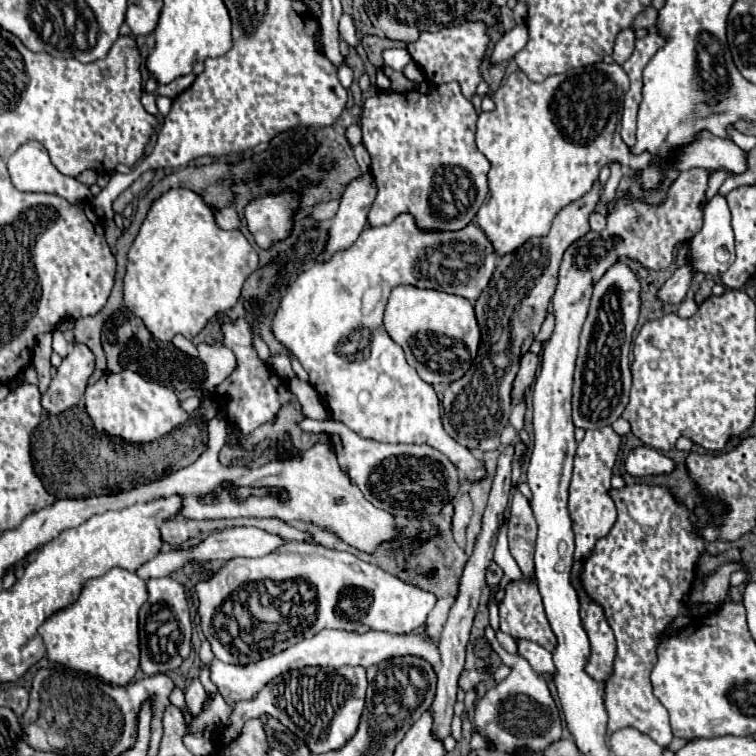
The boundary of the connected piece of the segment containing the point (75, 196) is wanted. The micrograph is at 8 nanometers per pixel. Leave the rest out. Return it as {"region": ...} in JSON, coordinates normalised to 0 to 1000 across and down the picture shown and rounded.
{"region":[[[33,187],[12,210],[9,210],[9,224],[12,224],[12,234],[17,239],[17,245],[25,253],[44,253],[44,255],[73,255],[86,261],[89,266],[99,269],[99,266],[120,266],[123,258],[118,253],[115,245],[104,242],[97,234],[86,234],[83,229],[75,226],[75,221],[65,213],[65,205],[60,202],[57,192],[49,192],[49,187]]]}

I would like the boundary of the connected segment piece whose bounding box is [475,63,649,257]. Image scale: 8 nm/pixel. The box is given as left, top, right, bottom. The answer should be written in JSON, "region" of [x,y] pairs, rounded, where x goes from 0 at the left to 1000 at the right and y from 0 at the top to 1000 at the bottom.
{"region":[[[790,83],[758,91],[742,99],[724,102],[718,110],[705,110],[692,94],[681,94],[652,123],[655,147],[636,149],[631,160],[631,194],[649,216],[644,242],[647,255],[631,279],[628,295],[642,306],[657,340],[687,329],[705,313],[721,313],[731,287],[755,266],[771,261],[792,234],[798,218],[819,213],[829,224],[851,224],[858,218],[858,202],[837,208],[819,179],[824,126],[832,118],[832,104],[816,83]]]}

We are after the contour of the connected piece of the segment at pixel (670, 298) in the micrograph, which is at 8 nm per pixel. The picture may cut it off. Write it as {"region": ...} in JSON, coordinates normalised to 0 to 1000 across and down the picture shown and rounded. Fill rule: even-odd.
{"region":[[[909,340],[909,348],[903,353],[893,356],[893,361],[869,385],[869,396],[880,403],[901,401],[906,396],[906,388],[909,388],[911,377],[914,377],[914,369],[917,369],[917,358],[911,356],[911,340]]]}

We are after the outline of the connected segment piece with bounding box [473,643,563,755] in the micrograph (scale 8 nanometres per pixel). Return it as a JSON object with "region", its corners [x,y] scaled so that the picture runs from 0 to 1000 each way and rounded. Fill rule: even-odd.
{"region":[[[655,851],[652,858],[665,872],[665,877],[676,882],[676,893],[631,925],[626,967],[642,975],[649,991],[668,993],[673,999],[681,999],[689,991],[697,991],[700,996],[724,991],[729,983],[739,980],[745,970],[739,938],[726,917],[724,901],[713,896],[692,869],[673,866],[660,851]]]}

